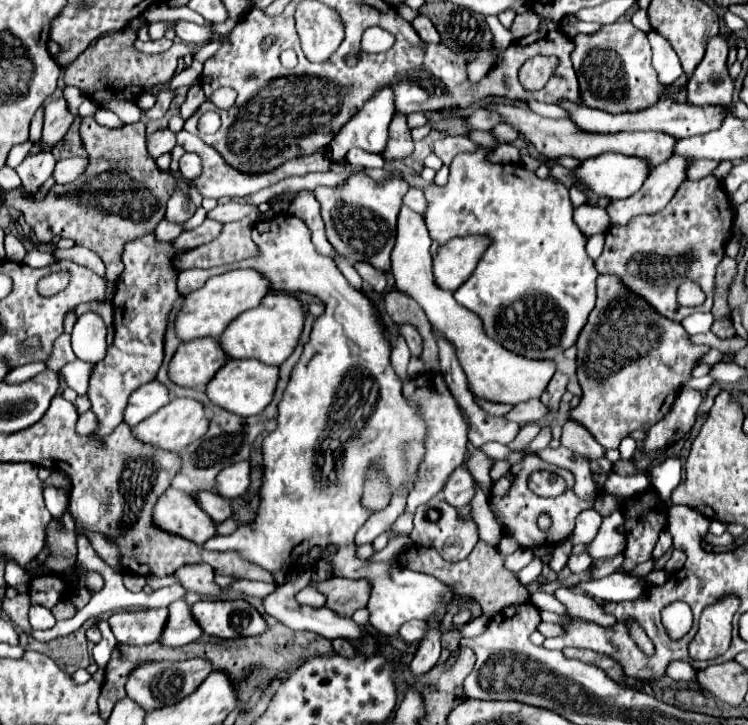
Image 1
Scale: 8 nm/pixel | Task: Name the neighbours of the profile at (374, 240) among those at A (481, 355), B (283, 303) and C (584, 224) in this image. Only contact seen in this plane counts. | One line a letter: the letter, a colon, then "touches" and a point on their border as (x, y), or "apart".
A: touches (395, 240)
B: apart
C: apart

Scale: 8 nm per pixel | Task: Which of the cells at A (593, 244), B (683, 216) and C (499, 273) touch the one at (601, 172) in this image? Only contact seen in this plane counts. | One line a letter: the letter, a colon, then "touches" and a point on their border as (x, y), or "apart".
A: apart
B: apart
C: touches (559, 182)

